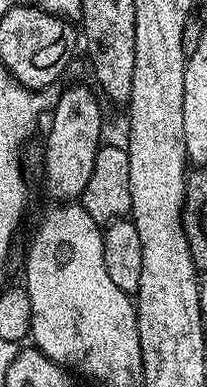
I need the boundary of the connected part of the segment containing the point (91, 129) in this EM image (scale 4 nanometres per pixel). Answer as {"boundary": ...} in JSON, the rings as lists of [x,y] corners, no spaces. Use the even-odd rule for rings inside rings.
{"boundary":[[[72,86],[62,91],[50,110],[52,123],[44,142],[44,182],[56,200],[76,200],[83,195],[90,172],[94,172],[94,156],[98,156],[102,145],[104,114],[100,111],[101,99],[89,86]]]}

